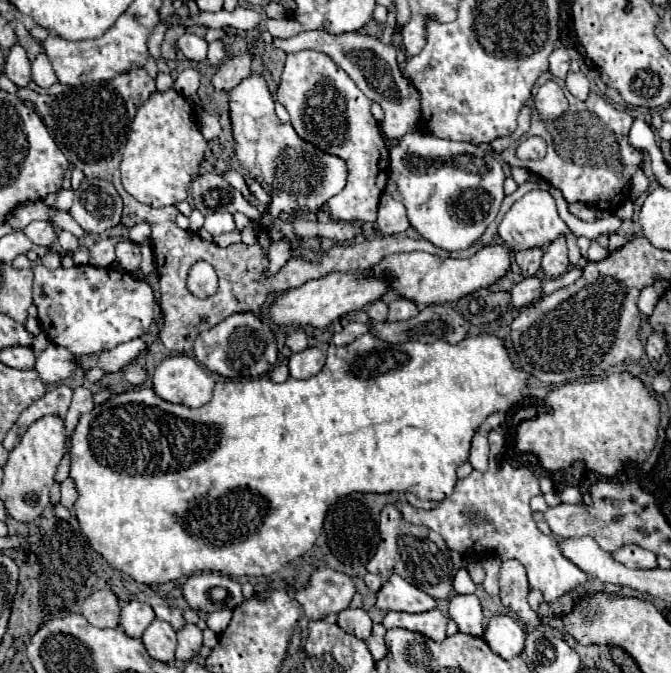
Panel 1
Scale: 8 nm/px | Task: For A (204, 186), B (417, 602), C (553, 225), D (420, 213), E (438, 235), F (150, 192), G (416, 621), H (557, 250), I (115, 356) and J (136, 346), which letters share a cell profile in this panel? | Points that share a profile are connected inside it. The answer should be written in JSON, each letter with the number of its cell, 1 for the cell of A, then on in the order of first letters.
{"A":1,"B":2,"C":3,"D":4,"E":4,"F":5,"G":6,"H":7,"I":8,"J":8}

